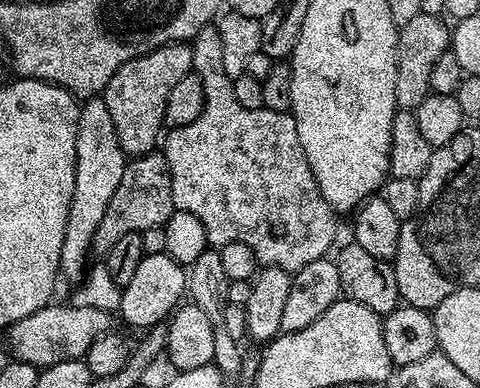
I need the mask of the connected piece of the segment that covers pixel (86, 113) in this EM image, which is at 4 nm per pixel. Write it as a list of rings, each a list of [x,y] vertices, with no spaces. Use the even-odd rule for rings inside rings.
[[[103,96],[87,98],[80,105],[80,118],[76,132],[76,170],[74,171],[74,199],[70,199],[70,215],[66,215],[66,235],[62,239],[60,256],[60,277],[63,280],[79,283],[83,281],[89,268],[94,231],[106,215],[106,206],[118,182],[122,180],[122,171],[126,164],[126,155],[122,143],[118,143],[118,131],[114,129],[114,119],[106,107]]]

